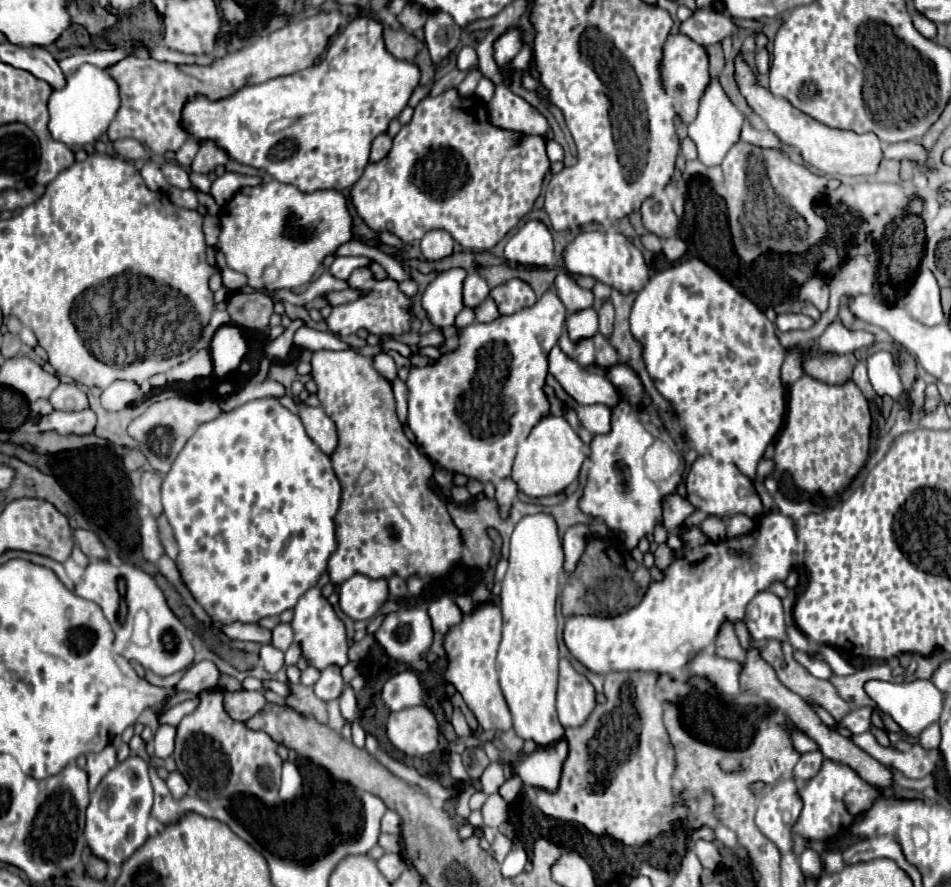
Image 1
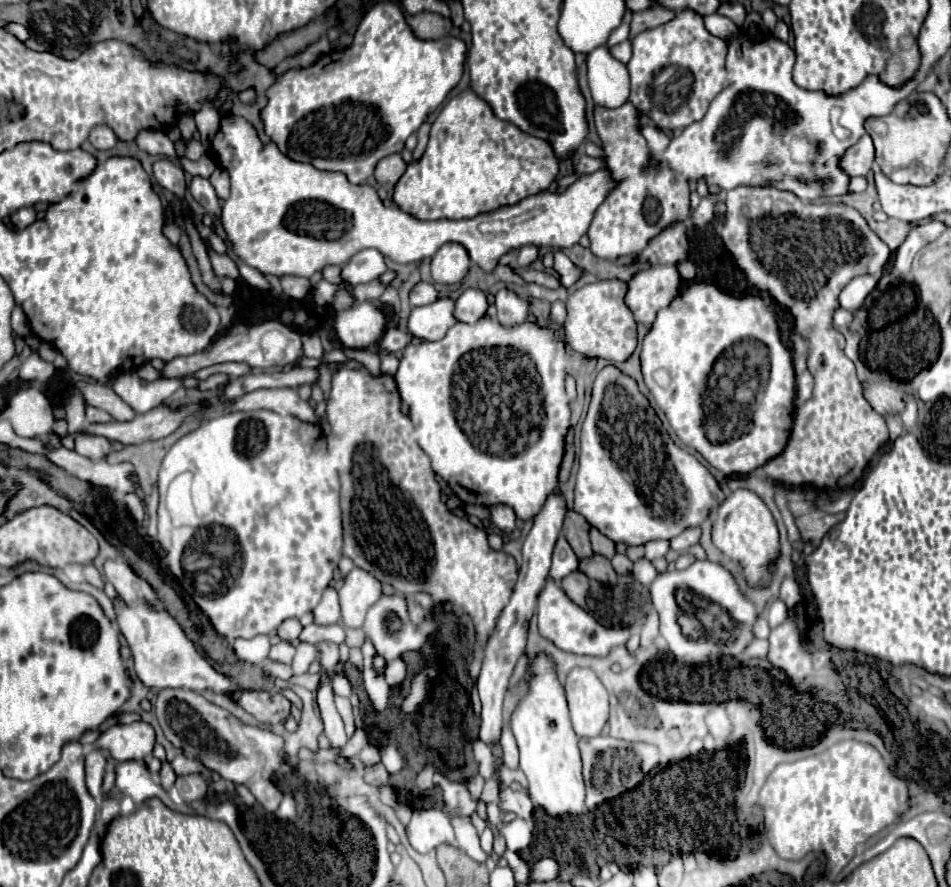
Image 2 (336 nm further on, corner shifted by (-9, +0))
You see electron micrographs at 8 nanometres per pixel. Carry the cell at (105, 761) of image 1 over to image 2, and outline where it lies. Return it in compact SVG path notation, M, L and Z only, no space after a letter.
M92 750L86 754L86 786L94 800L102 800L102 780L106 770L106 756L102 750Z

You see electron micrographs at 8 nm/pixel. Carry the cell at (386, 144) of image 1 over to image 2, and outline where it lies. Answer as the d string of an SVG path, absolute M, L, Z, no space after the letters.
M390 154L390 156L386 156L378 162L374 178L380 184L396 184L398 178L404 174L404 170L406 170L406 162L402 160L402 156L400 154Z

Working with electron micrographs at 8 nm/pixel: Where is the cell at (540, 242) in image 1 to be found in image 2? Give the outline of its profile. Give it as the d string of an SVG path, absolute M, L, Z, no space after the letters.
M522 246L520 252L518 252L516 262L518 262L520 268L524 268L524 266L528 266L530 262L534 262L536 258L538 258L538 248L536 248L536 246Z

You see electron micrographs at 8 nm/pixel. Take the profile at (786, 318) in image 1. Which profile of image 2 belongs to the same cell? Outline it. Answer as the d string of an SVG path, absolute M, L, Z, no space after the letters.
M838 308L838 310L834 312L834 316L832 316L832 322L834 322L836 328L846 328L846 326L850 324L852 316L854 316L854 314L852 314L850 310L842 310L842 308Z

